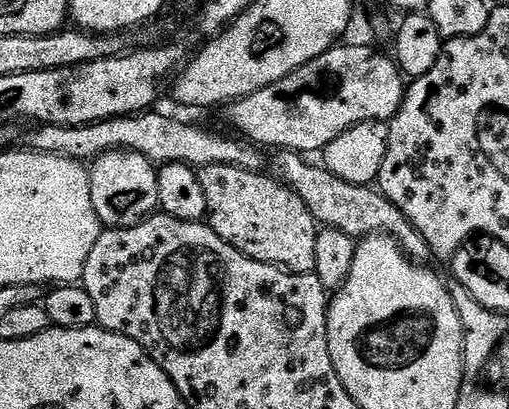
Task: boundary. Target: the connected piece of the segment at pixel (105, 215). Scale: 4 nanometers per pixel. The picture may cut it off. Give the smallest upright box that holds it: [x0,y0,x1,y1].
[88,150,158,227]

